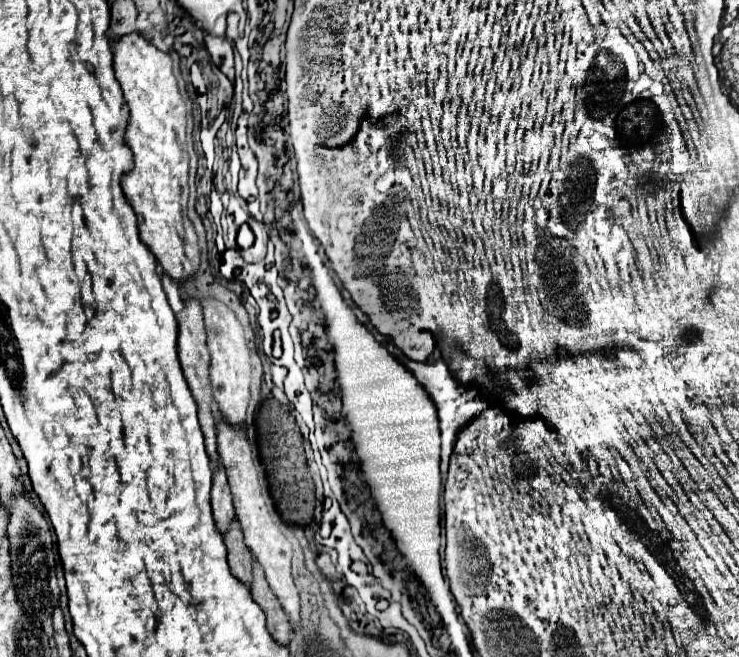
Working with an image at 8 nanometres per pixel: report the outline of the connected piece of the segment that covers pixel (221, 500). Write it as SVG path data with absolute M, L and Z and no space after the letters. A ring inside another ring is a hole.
M222 468L214 470L214 484L212 484L212 510L214 520L218 526L218 532L224 536L226 528L230 528L230 520L236 518L234 506L232 506L232 494L226 480L226 474Z

